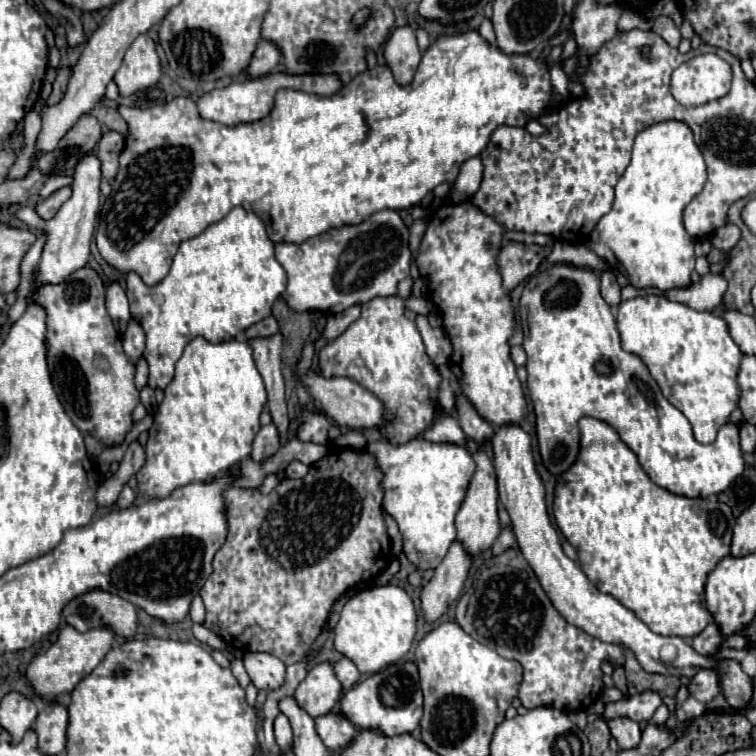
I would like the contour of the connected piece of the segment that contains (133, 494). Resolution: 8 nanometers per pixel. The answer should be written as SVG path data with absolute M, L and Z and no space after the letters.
M125 485L122 493L120 493L120 497L118 497L118 501L116 501L116 505L118 505L120 509L126 509L126 507L134 505L136 499L138 499L138 493L129 485Z

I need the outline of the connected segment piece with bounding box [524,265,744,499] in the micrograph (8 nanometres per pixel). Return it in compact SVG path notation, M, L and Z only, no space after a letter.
M554 265L552 269L548 269L542 277L538 279L546 279L546 281L540 281L538 287L534 287L528 297L526 297L526 303L528 303L528 311L530 311L530 325L528 325L528 335L524 339L524 349L526 349L527 362L526 370L528 373L526 381L526 392L534 407L534 414L536 417L536 435L538 435L538 449L540 449L540 457L542 457L542 463L544 467L552 473L552 475L562 475L564 471L568 471L572 467L572 463L576 461L576 455L578 455L578 449L580 449L580 431L578 431L578 419L584 417L584 415L590 415L594 419L600 419L604 423L610 423L610 427L620 435L620 439L636 453L642 469L646 471L646 475L662 489L670 491L670 493L676 493L676 495L684 495L684 497L710 497L710 495L716 495L716 493L722 493L744 469L744 459L742 459L742 451L740 451L740 439L738 439L738 427L732 425L732 423L726 423L724 427L720 427L718 431L718 437L714 443L710 445L702 445L694 439L692 435L692 427L690 427L690 421L672 405L668 403L668 399L664 399L664 395L660 393L660 387L656 385L656 381L650 377L648 373L648 367L632 353L626 353L622 347L620 347L620 335L616 331L616 319L610 311L610 305L602 299L600 295L600 279L598 275L592 271L592 269L583 267L572 267L572 265Z

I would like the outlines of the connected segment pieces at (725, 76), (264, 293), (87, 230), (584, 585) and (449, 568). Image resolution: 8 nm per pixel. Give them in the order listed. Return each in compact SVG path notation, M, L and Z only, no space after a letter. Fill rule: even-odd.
M714 53L692 57L672 73L672 95L686 107L704 105L728 93L730 65Z
M234 207L224 219L208 225L200 235L180 243L170 273L158 285L144 285L136 273L128 273L126 281L130 313L146 331L144 359L150 365L148 385L152 389L164 389L172 381L176 359L180 359L184 347L194 337L204 337L210 343L230 341L242 335L250 325L266 319L272 311L272 303L286 289L286 271L274 257L274 241L268 237L262 217L244 207Z
M86 155L80 165L76 167L74 173L74 183L72 183L72 197L60 207L60 211L50 219L44 221L36 215L34 209L22 207L16 217L26 223L30 229L36 229L40 233L46 235L46 243L42 249L42 259L36 271L36 283L34 287L38 289L40 285L56 285L66 281L74 271L86 267L88 257L90 257L90 245L94 237L95 228L98 221L98 213L100 211L100 161L96 155Z
M508 423L494 431L490 439L492 451L494 451L494 467L498 475L498 493L500 501L510 513L512 527L516 533L517 544L522 549L524 559L534 569L538 581L542 583L546 595L550 597L556 611L578 629L586 631L588 635L604 641L604 643L616 643L628 651L632 651L648 673L660 673L660 675L674 675L674 677L692 677L698 669L716 669L722 695L726 701L740 709L748 703L752 697L754 681L742 671L738 661L732 659L714 659L708 655L700 655L692 649L690 643L686 643L682 637L662 637L648 629L646 623L642 623L630 609L626 609L622 603L618 603L612 595L600 593L594 583L588 581L588 577L582 573L582 569L564 555L560 539L556 529L550 523L550 517L546 513L546 501L544 501L544 485L536 473L536 465L532 459L531 438L520 425ZM672 645L676 647L676 657L670 661L662 659L662 647Z
M454 541L442 563L436 567L434 577L428 581L420 595L422 609L428 621L436 621L438 617L442 617L442 613L448 611L448 605L458 599L470 563L472 557L468 555L468 551L460 541Z

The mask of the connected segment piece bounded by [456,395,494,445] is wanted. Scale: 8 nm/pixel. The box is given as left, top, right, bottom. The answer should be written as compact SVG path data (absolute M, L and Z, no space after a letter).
M456 395L456 411L462 431L476 443L484 445L488 441L488 435L492 435L494 427L484 417L480 417L480 413L464 395Z

